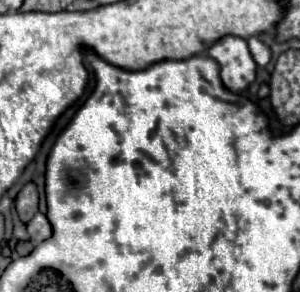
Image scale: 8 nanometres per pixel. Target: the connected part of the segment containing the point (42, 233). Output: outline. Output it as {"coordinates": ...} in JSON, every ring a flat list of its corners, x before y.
{"coordinates":[[37,212,33,216,33,220,27,224,27,232,29,232,33,244,39,244,39,242,47,240,51,236,51,224,49,224,47,216,41,214,41,212]]}

